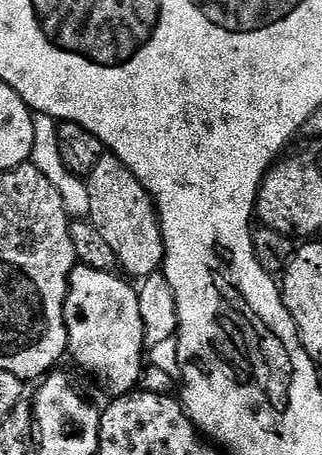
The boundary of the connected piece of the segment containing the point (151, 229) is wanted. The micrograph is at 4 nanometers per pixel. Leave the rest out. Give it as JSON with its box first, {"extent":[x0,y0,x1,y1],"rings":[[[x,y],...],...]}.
{"extent":[86,153,164,281],"rings":[[[105,153],[98,165],[94,165],[94,169],[86,176],[86,182],[90,193],[88,219],[94,229],[102,233],[110,249],[114,249],[119,270],[136,281],[157,274],[164,265],[164,242],[156,204],[148,190],[136,180],[126,165],[122,165],[120,158],[111,153]]]}

